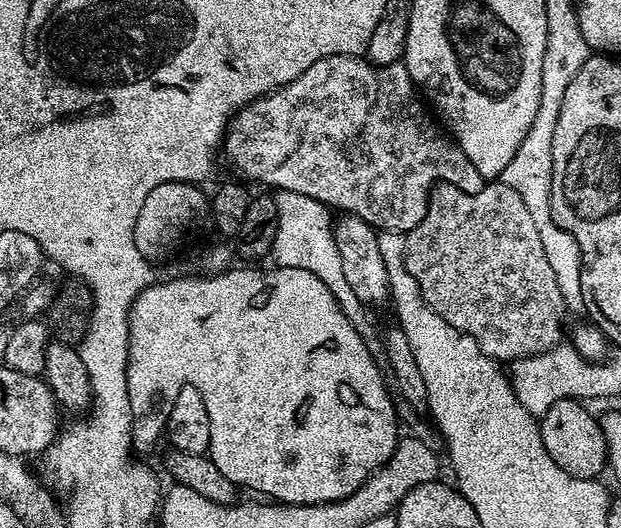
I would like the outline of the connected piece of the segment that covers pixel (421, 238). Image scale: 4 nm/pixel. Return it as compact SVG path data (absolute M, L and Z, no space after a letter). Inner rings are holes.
M487 182L484 183L481 190L477 190L477 194L465 194L465 190L457 190L457 186L452 184L437 184L431 191L431 199L427 202L425 218L421 218L421 222L417 222L417 226L411 232L406 233L406 237L403 261L409 274L417 278L419 289L427 305L437 314L441 314L441 318L445 318L449 326L473 338L473 342L477 342L479 349L492 360L514 362L526 356L536 356L554 348L564 339L563 312L565 313L565 305L561 290L557 290L557 278L553 278L553 266L549 266L549 258L545 258L545 236L544 233L537 230L537 225L533 223L533 218L529 215L525 202L521 202L521 194L517 194L517 190L505 186L502 182Z

